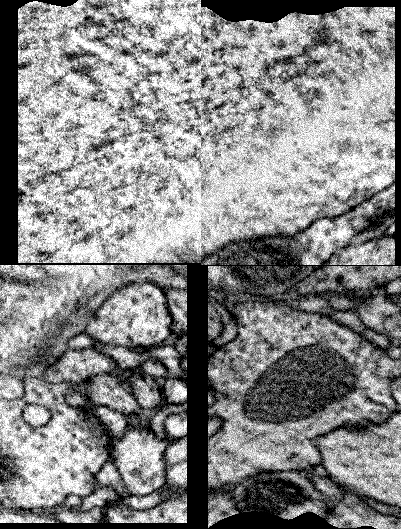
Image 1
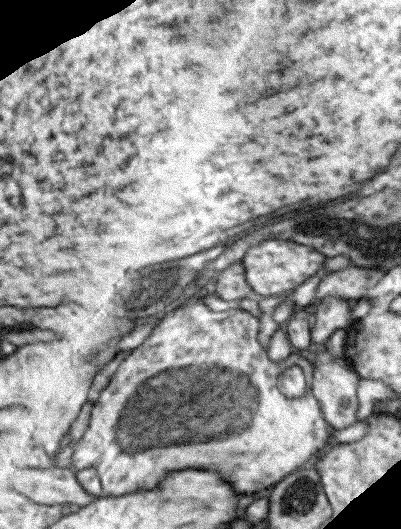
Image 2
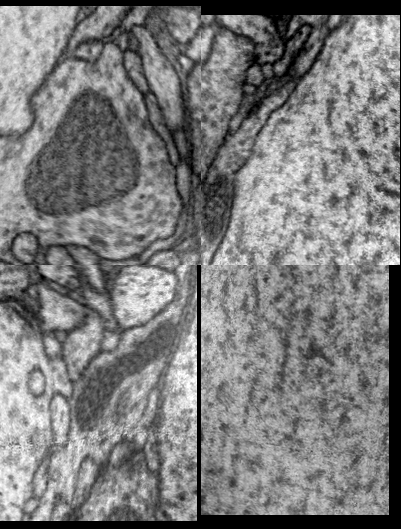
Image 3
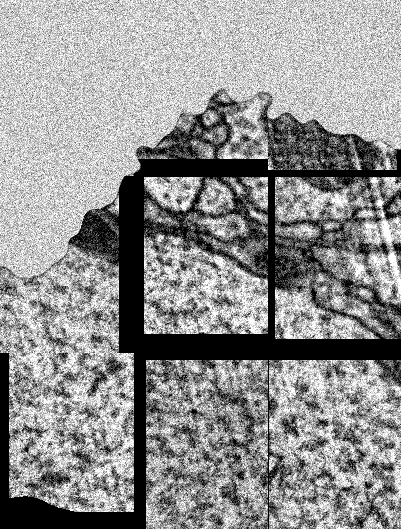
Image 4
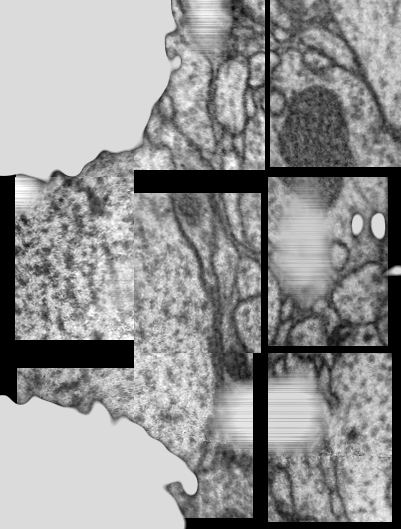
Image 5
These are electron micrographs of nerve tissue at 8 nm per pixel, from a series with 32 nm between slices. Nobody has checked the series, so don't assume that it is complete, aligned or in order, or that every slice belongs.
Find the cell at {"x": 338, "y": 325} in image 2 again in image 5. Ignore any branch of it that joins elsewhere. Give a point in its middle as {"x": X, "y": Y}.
{"x": 307, "y": 337}

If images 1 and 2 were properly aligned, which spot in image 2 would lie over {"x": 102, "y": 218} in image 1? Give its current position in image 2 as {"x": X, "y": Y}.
{"x": 295, "y": 150}

